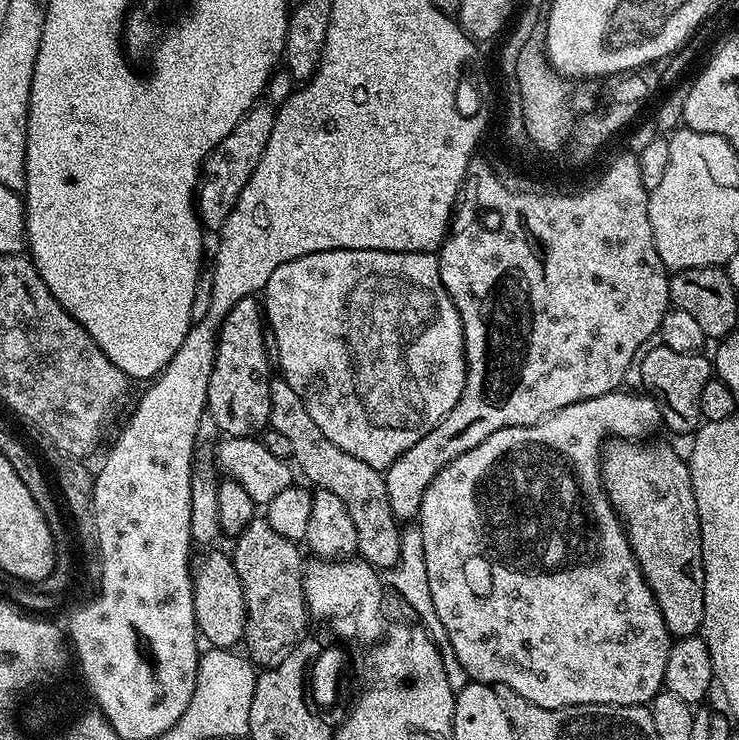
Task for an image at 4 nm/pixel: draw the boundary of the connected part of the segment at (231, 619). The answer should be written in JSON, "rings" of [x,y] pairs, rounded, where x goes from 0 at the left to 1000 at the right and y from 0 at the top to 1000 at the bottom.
{"rings":[[[281,743],[276,753],[272,754],[271,758],[264,758],[263,772],[258,774],[260,777],[260,807],[263,808],[263,835],[265,836],[265,853],[269,855],[272,861],[276,859],[283,866],[280,868],[288,876],[304,876],[304,877],[318,877],[321,872],[326,869],[330,864],[330,847],[333,846],[333,814],[330,812],[330,799],[327,797],[327,786],[322,786],[322,776],[317,770],[317,765],[314,764],[313,750],[307,745],[303,746],[284,746],[290,743]]]}

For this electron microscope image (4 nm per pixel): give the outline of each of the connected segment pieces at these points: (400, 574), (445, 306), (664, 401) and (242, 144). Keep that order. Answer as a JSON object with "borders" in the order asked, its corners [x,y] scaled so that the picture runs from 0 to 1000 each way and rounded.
{"borders":[[[[552,705],[543,712],[540,730],[540,759],[533,766],[526,768],[520,776],[521,788],[529,792],[544,805],[545,811],[558,822],[566,832],[567,842],[578,851],[579,858],[587,865],[590,874],[595,878],[599,889],[599,900],[604,903],[605,920],[613,934],[618,935],[629,930],[636,922],[629,903],[620,895],[618,885],[613,881],[613,874],[604,862],[604,851],[598,841],[594,839],[593,827],[587,820],[587,814],[582,801],[582,784],[578,780],[575,759],[575,743],[572,742],[571,719],[567,707]]],[[[459,335],[414,343],[409,349],[398,349],[371,370],[365,370],[365,381],[360,381],[355,396],[355,420],[360,428],[361,442],[365,445],[365,459],[371,466],[371,486],[379,491],[378,507],[409,538],[409,549],[414,549],[414,559],[425,565],[425,576],[452,597],[452,603],[463,603],[468,614],[479,614],[479,619],[490,619],[495,630],[506,630],[524,635],[529,627],[560,597],[576,592],[609,554],[620,543],[631,516],[631,484],[628,482],[628,447],[620,419],[604,392],[598,386],[594,350],[583,341],[518,341],[517,338],[479,338],[478,335]]],[[[897,468],[878,469],[869,480],[869,524],[876,534],[881,535],[882,542],[893,551],[893,565],[897,577],[905,578],[909,584],[940,585],[942,580],[950,572],[947,561],[947,545],[950,543],[950,526],[954,524],[955,516],[965,512],[966,492],[962,485],[958,486],[953,478],[940,476],[919,476],[907,473]]],[[[348,138],[290,197],[290,203],[276,216],[268,250],[268,291],[277,309],[296,311],[306,295],[311,295],[311,284],[317,284],[317,273],[322,273],[322,262],[327,262],[327,251],[338,246],[338,235],[344,235],[344,224],[349,224],[349,214],[355,214],[355,203],[360,203],[360,192],[365,192],[365,176],[371,176],[373,146],[361,138]]]]}

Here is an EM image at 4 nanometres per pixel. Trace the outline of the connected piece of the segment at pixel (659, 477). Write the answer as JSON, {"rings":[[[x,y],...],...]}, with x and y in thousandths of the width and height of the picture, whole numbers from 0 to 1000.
{"rings":[[[823,597],[812,619],[817,666],[844,711],[858,754],[893,820],[905,859],[940,859],[955,824],[950,716],[930,620],[904,600]]]}

